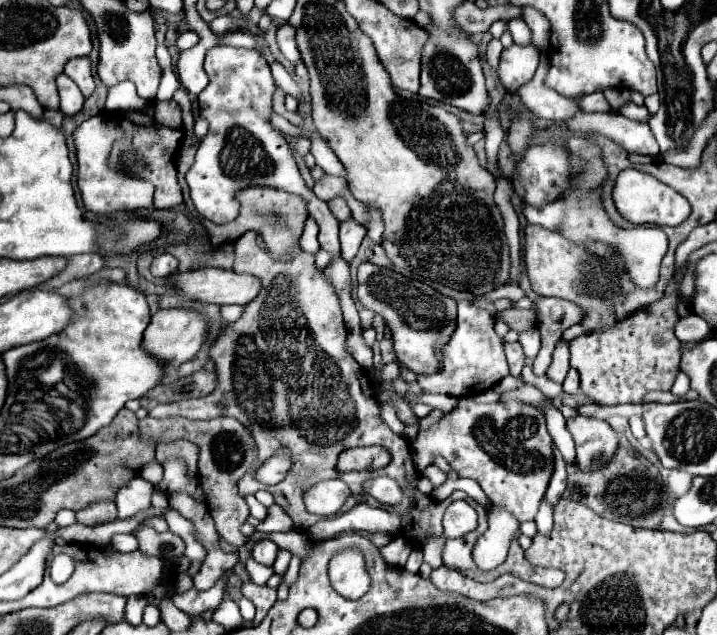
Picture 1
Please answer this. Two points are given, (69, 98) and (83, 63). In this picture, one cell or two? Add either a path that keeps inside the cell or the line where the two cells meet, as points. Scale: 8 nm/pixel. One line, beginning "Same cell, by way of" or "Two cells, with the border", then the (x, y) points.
Two cells, with the border (63, 72), (78, 85), (85, 99)

